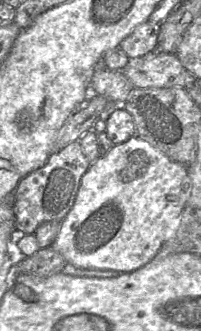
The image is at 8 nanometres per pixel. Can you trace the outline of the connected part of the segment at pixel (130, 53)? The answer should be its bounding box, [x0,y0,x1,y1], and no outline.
[119,20,160,58]

